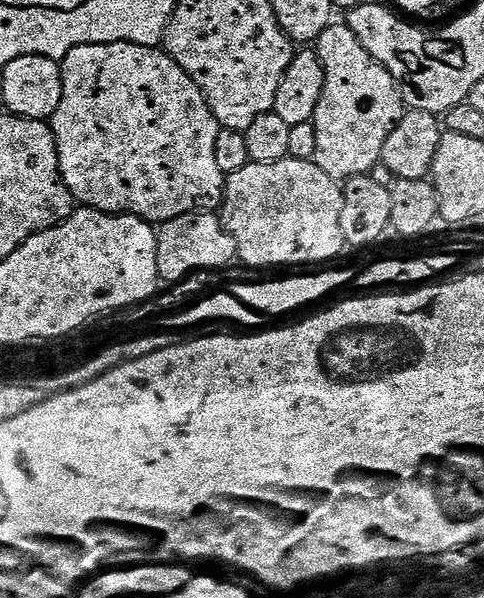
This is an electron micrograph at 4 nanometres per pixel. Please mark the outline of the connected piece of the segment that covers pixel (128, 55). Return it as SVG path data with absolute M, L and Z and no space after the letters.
M130 42L83 44L64 56L60 64L60 73L62 74L62 102L58 102L58 110L54 110L50 127L56 139L58 162L64 185L70 190L73 201L77 205L97 208L100 212L141 216L142 219L156 226L187 212L216 210L223 205L226 174L218 170L218 158L214 155L214 142L218 142L220 124L214 118L202 90L198 90L198 86L186 74L186 70L182 70L182 66L178 66L178 62L174 62L167 52L159 47L147 48Z

